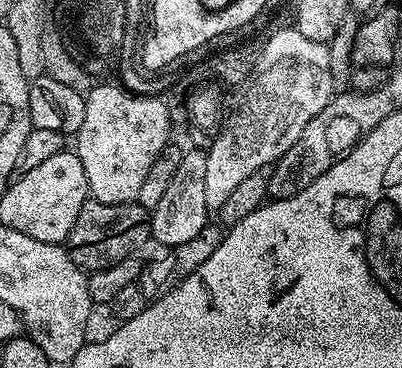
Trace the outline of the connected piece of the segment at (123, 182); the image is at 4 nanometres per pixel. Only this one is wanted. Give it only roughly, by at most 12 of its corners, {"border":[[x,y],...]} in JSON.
{"border":[[102,84],[75,152],[94,202],[136,203],[168,104]]}

